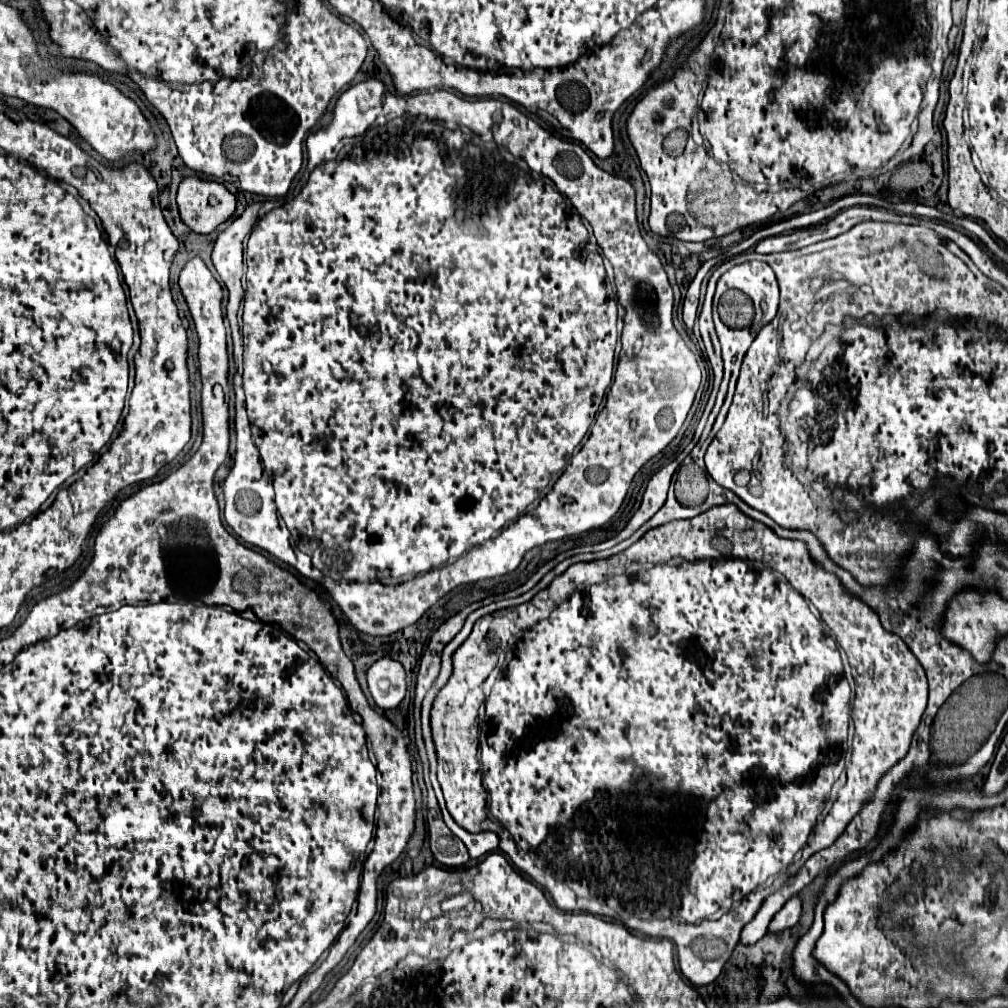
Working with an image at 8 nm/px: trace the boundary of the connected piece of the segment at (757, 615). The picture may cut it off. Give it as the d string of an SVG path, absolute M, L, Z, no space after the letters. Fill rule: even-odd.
M725 504L713 506L691 520L673 520L651 528L633 546L617 556L571 564L545 590L537 592L533 600L479 618L469 638L453 654L451 678L433 700L431 734L437 748L437 780L441 784L447 810L461 828L469 832L503 830L499 838L513 840L513 844L505 848L505 854L519 870L523 864L531 862L531 866L545 870L545 874L553 876L553 880L573 890L577 898L577 910L595 910L597 914L619 920L627 928L640 934L642 932L644 936L671 940L683 976L695 986L705 986L721 974L725 962L731 958L733 948L739 944L743 926L753 920L761 908L761 902L767 898L765 894L759 898L749 898L749 894L753 894L769 876L777 876L789 866L793 872L799 870L811 854L831 846L839 838L853 816L857 816L873 798L881 776L907 756L913 732L919 728L925 706L927 678L921 664L913 660L913 654L903 640L883 630L879 616L863 600L847 594L835 574L821 570L801 540L781 538L769 526L745 516L735 504ZM504 650L507 650L505 660L494 670L497 652ZM483 682L493 683L486 699L481 688ZM483 700L486 717L493 720L493 726L491 730L481 730L477 734L477 708L483 704ZM850 724L855 727L855 738L852 742L851 764L847 768L847 784L841 788L839 798L833 802L833 808L827 812L827 816L819 820L825 804L829 802L831 786L845 770L845 742ZM477 736L480 741L483 784L489 794L489 812L497 822L491 820L485 810L487 794L477 774L479 764L475 758ZM515 856L519 856L523 864L515 862ZM735 898L741 906L735 904Z

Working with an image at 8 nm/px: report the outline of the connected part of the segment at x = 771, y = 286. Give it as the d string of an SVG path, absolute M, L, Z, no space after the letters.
M745 262L733 266L721 276L723 290L737 288L745 292L755 304L755 316L759 314L759 326L773 320L779 304L779 288L773 270L765 262Z

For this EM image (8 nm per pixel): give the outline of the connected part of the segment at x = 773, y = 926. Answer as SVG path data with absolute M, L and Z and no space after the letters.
M799 894L793 896L793 898L789 898L787 904L779 910L779 914L771 920L769 930L771 930L771 932L781 932L781 930L785 930L785 928L795 926L795 924L799 922L799 918L801 918L801 910L803 910L803 904L801 904Z

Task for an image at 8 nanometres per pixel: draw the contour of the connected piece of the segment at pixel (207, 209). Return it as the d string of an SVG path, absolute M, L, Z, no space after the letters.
M187 176L177 190L181 220L197 234L211 234L235 212L235 196L215 180Z

